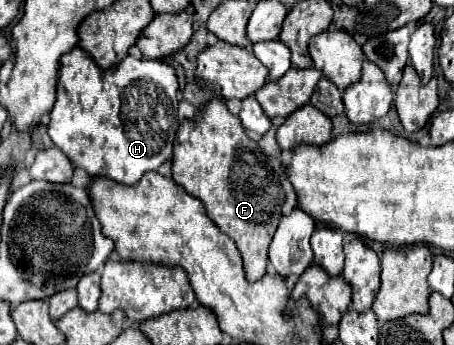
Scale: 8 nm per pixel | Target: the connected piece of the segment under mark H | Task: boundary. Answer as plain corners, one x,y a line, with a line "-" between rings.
75,46
61,58
57,102
51,110
51,122
47,126
47,134
57,148
53,146
37,154
31,166
31,178
63,184
71,182
73,166
79,166
91,176
111,178
125,186
137,184
145,172
157,170
165,160
171,158
175,132
179,128
177,104
177,76
169,64
161,60
137,60
133,56
127,56
123,62
119,62
119,66
103,70
93,62
89,54
85,54
85,50

